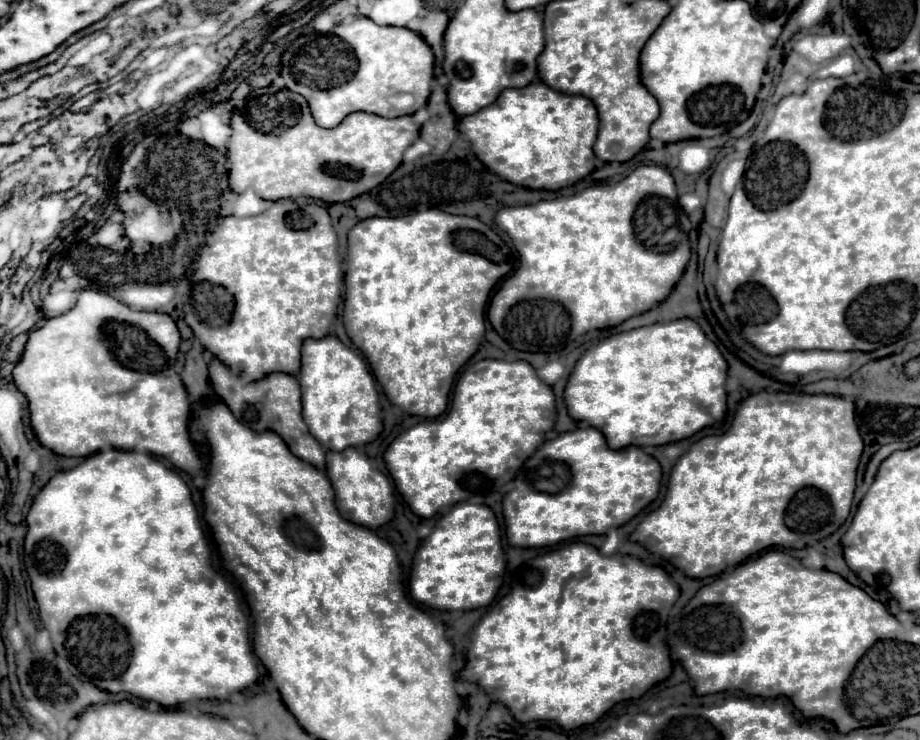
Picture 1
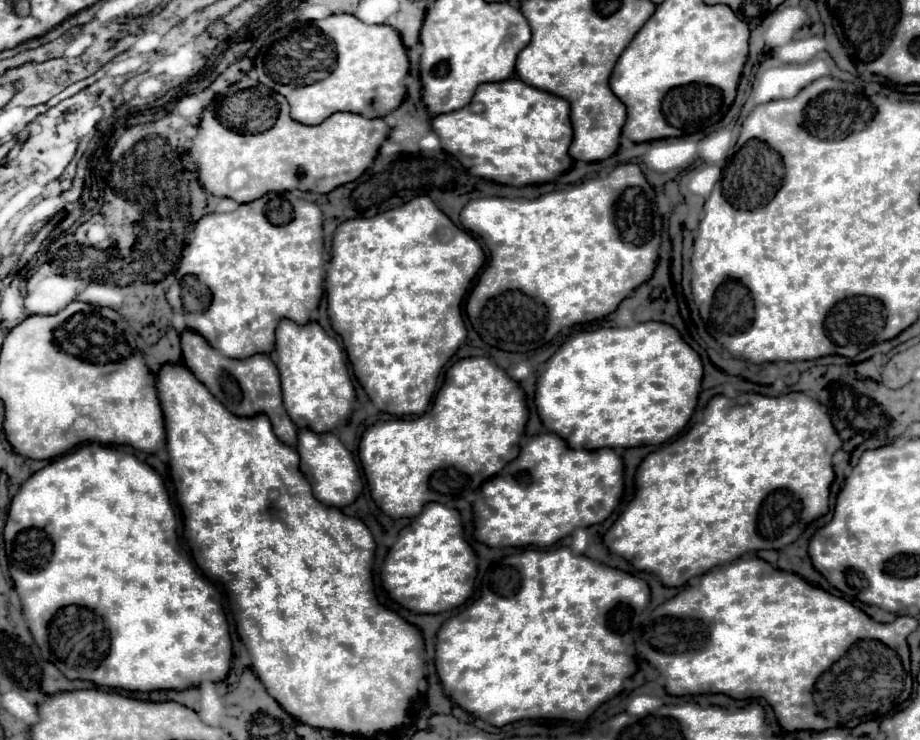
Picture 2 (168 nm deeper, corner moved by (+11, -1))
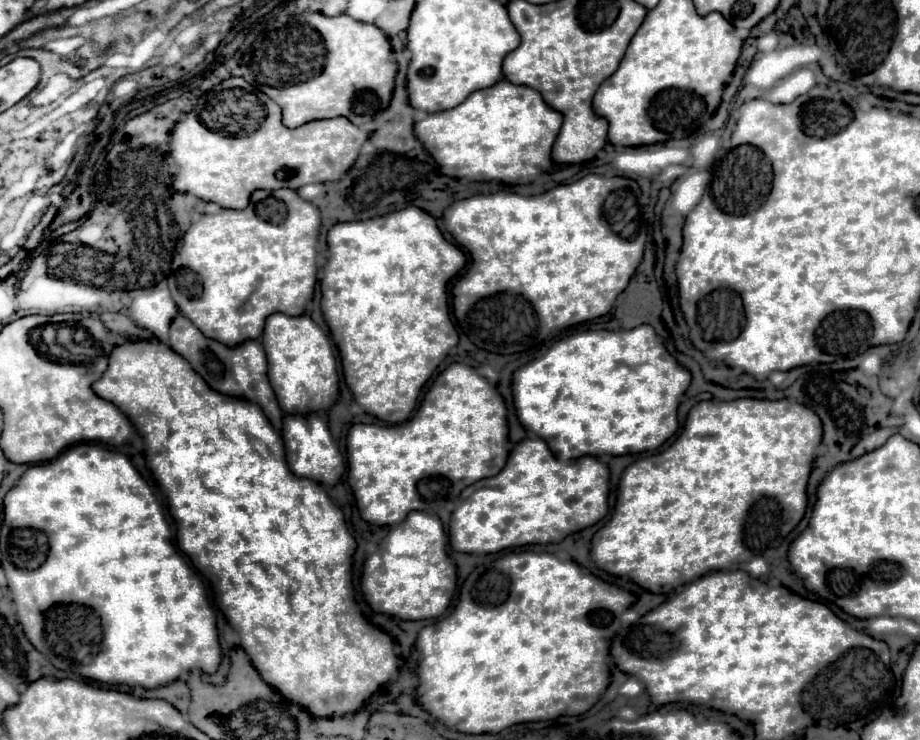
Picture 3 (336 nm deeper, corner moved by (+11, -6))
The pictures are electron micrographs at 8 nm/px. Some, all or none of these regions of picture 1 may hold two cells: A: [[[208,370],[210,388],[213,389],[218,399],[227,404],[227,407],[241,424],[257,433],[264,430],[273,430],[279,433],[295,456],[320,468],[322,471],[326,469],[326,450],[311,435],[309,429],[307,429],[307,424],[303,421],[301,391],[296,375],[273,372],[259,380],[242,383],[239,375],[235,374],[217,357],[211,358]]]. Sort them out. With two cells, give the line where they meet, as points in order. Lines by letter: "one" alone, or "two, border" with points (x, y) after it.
A: one

